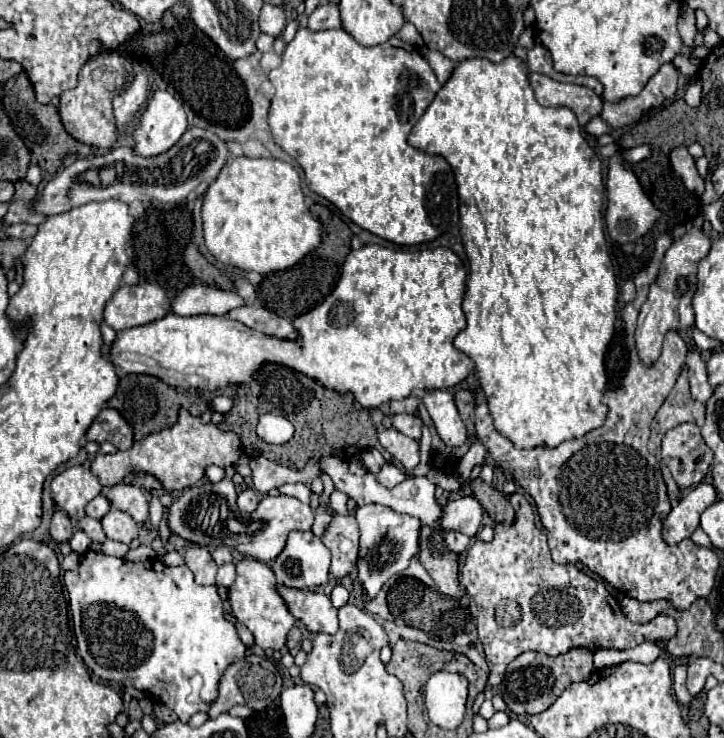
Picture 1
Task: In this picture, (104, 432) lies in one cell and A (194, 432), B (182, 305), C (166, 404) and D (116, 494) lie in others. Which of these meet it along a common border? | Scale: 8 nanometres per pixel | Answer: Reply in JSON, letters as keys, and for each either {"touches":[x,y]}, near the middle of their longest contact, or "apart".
{"A":{"touches":[127,448]},"B":"apart","C":{"touches":[123,418]},"D":"apart"}

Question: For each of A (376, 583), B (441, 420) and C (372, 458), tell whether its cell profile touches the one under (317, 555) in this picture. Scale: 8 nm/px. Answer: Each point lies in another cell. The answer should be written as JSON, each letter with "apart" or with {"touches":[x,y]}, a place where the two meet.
{"A":"apart","B":"apart","C":"apart"}

